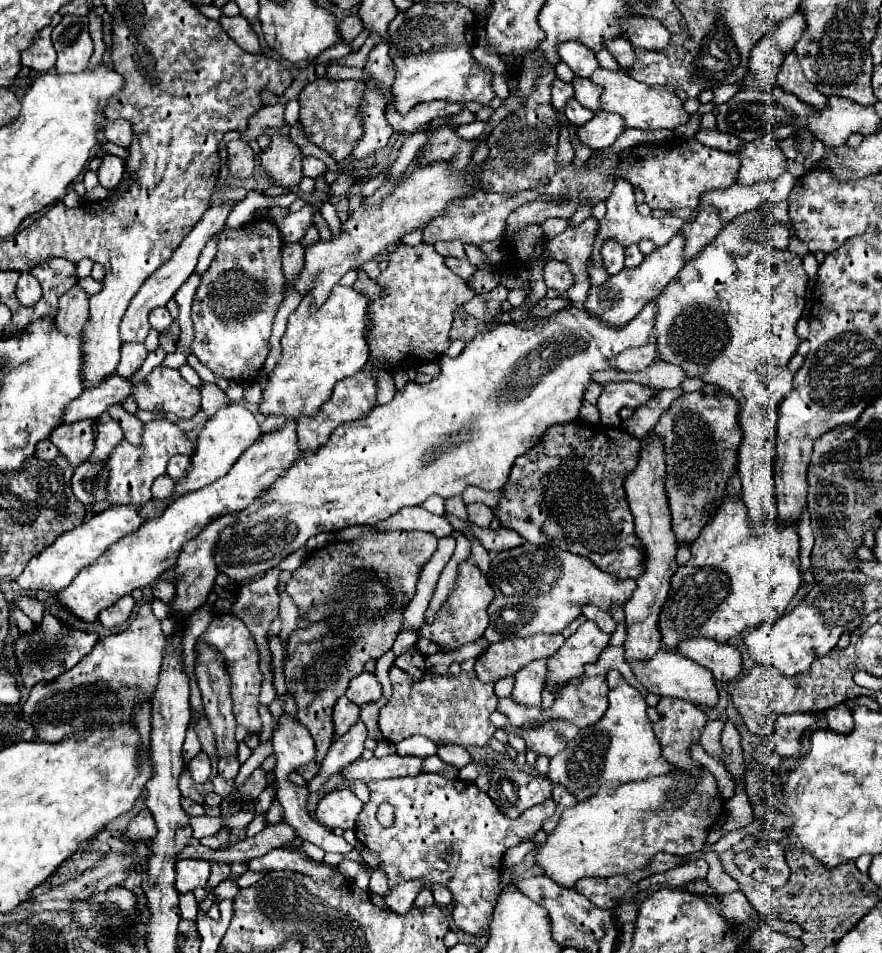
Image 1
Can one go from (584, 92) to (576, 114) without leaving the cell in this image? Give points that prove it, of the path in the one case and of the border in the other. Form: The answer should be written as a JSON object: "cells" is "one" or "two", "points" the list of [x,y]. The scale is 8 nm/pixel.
{"cells":"two","points":[[574,99],[577,100],[579,104],[582,104],[585,108],[588,108],[589,110],[591,110],[591,112],[594,113]]}

